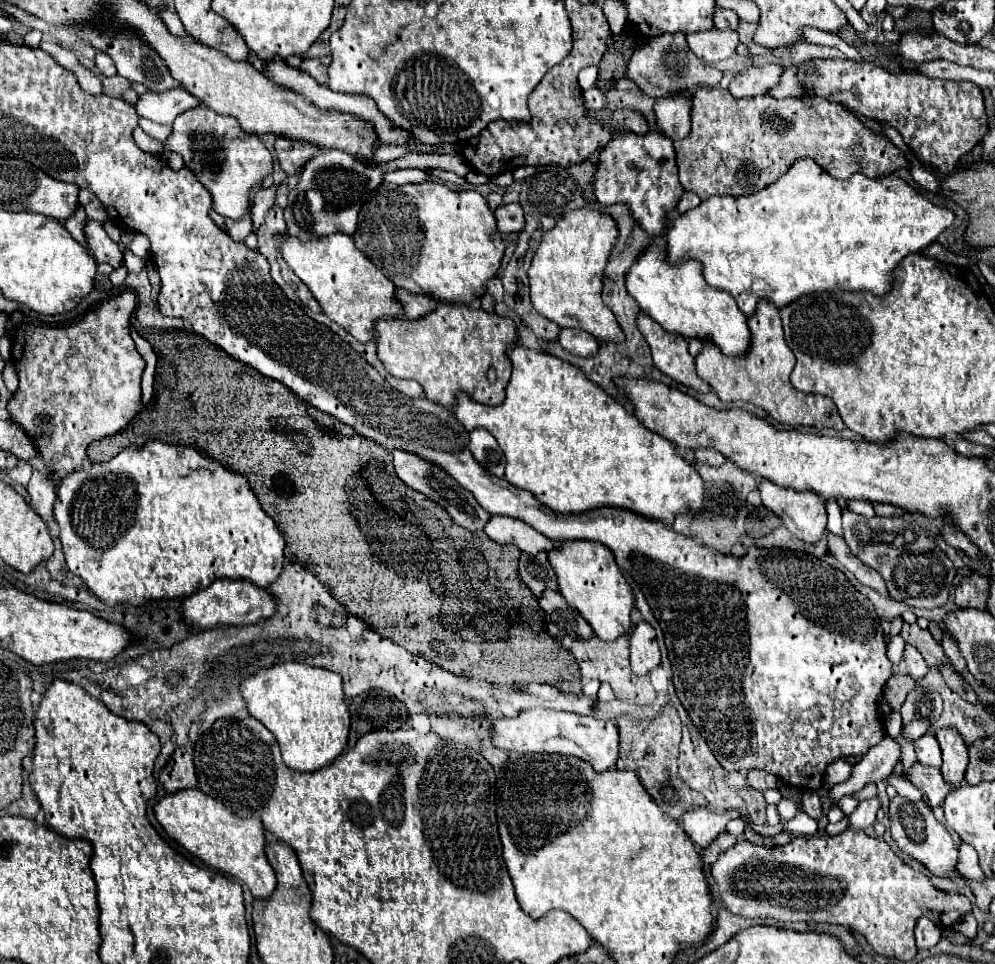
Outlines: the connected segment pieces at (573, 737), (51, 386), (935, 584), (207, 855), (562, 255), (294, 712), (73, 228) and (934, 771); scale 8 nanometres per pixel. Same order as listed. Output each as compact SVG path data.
M524 709L512 719L492 721L492 743L496 749L512 753L560 753L578 757L594 767L596 773L604 773L616 765L618 759L618 727L614 721L602 721L594 717L574 715L554 709Z
M124 291L116 297L103 300L68 327L24 323L12 331L12 363L20 375L20 387L8 401L10 419L32 439L38 455L50 469L52 481L60 481L62 477L80 471L86 461L86 449L92 441L124 431L128 423L144 409L140 401L144 359L134 347L128 323L134 307L134 291Z
M842 511L842 527L852 555L858 555L862 563L882 575L894 601L918 609L934 609L946 605L948 591L956 575L954 565L938 549L938 545L930 541L918 523L896 521L892 517L866 519L852 511Z
M182 789L162 797L154 805L154 815L164 831L186 851L206 865L242 881L254 897L270 897L276 889L276 875L264 853L264 827L258 817L234 817L218 799L208 797L198 789Z
M588 207L564 213L556 225L544 233L540 247L532 257L532 267L528 269L534 309L560 327L578 327L594 335L600 343L618 343L618 339L622 339L622 329L600 297L604 269L616 239L618 227L610 213Z
M286 661L258 669L242 679L240 695L248 713L274 733L282 759L290 769L318 771L330 765L332 759L344 751L350 731L350 715L344 705L340 675L306 663Z
M78 209L76 211L76 215L74 215L74 219L68 219L66 223L64 223L64 227L68 229L68 233L82 245L82 247L86 247L86 237L84 237L84 225L86 225L86 213L82 211L82 209Z
M916 763L912 767L912 771L906 773L904 777L926 795L930 807L940 807L942 799L950 793L950 785L946 783L946 779L938 767L924 767L924 765Z

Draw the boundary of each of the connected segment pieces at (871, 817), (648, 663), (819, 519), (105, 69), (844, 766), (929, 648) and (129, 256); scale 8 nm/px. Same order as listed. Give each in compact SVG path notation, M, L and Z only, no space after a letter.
M878 797L870 799L870 801L862 801L858 805L858 809L848 817L848 823L850 827L856 827L856 829L864 829L868 825L872 825L876 821L876 811L880 809L880 801Z
M640 621L630 637L630 665L634 675L650 675L660 665L660 647L656 641L656 631Z
M770 481L758 483L762 505L774 511L784 527L808 545L816 545L826 533L826 501L814 491L794 491L778 487Z
M98 53L98 55L96 55L96 67L98 67L100 73L104 73L104 75L116 75L114 61L112 61L106 53Z
M842 759L842 761L834 761L834 763L828 767L826 775L824 775L824 787L830 789L830 787L846 781L846 779L850 777L850 773L852 773L852 765L850 765L850 763L846 763L844 759Z
M904 623L900 635L904 637L906 643L914 645L914 647L922 653L924 661L928 663L928 667L932 667L932 669L940 669L942 665L950 665L950 667L952 667L952 663L948 661L946 653L942 651L942 645L932 637L930 631L920 629L918 625L908 625L908 623Z
M124 249L124 263L126 263L128 271L140 271L146 265L146 261L140 259L140 257L136 257L130 249Z

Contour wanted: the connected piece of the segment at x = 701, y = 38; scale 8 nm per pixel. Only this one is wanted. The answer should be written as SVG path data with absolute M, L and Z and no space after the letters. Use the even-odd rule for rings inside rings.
M708 29L708 31L700 31L700 33L690 33L686 35L686 41L690 45L690 49L704 59L710 65L716 65L724 59L730 59L736 53L736 45L738 41L738 33L732 29Z

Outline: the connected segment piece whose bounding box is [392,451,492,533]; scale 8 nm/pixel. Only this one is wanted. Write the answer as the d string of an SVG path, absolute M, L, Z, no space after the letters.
M392 451L392 455L394 455L394 471L396 471L396 475L410 489L414 489L418 493L424 493L428 499L432 499L434 503L444 507L456 525L460 525L460 527L464 527L464 529L468 529L472 533L478 533L490 521L492 515L478 505L478 501L474 499L474 495L470 491L466 491L464 487L454 483L454 479L450 479L450 475L446 475L446 471L442 471L440 467L434 467L432 463L426 463L424 459L418 459L418 455L410 455L406 451Z

